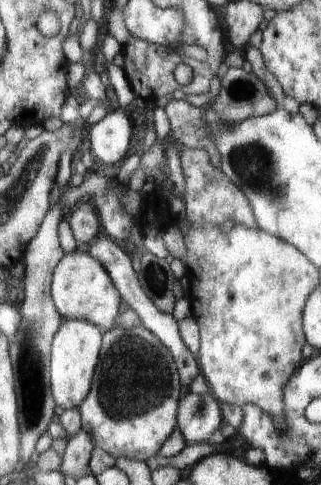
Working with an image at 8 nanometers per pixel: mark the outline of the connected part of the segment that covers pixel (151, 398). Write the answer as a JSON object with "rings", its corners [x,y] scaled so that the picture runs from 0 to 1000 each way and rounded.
{"rings":[[[358,668],[318,689],[318,722],[293,763],[280,808],[240,841],[255,889],[277,895],[293,922],[327,928],[361,946],[386,942],[452,953],[492,936],[548,885],[548,837],[561,821],[558,763],[530,728],[526,718],[442,670],[396,678]]]}

